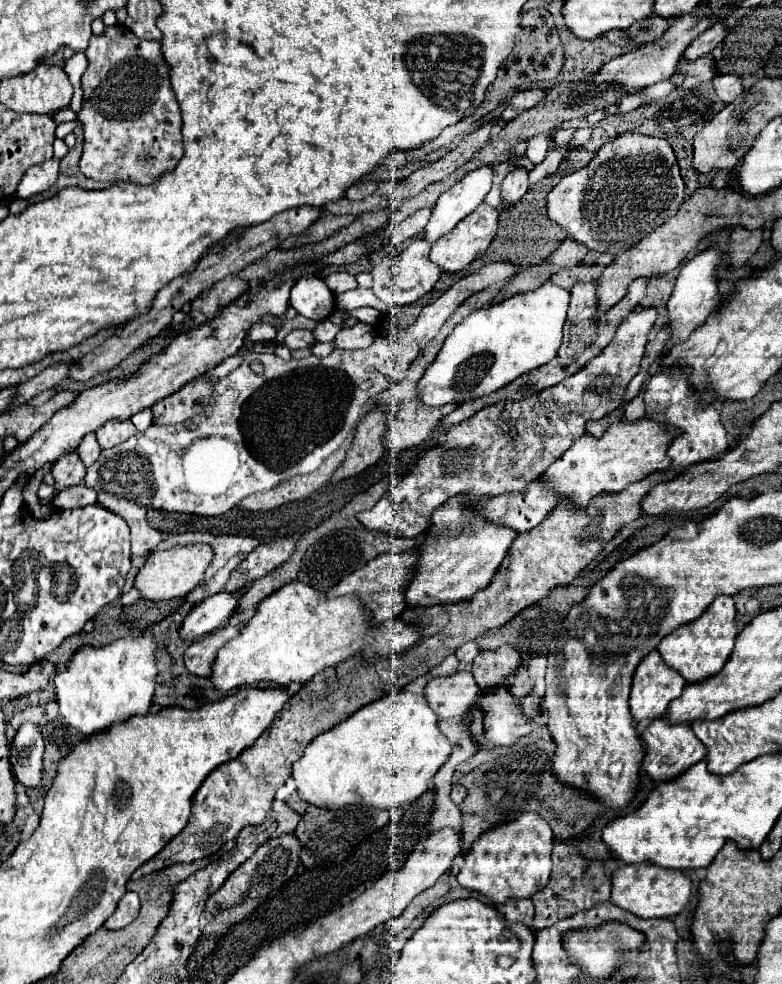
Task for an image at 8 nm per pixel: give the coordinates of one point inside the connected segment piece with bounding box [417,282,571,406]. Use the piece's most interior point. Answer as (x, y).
(495, 344)

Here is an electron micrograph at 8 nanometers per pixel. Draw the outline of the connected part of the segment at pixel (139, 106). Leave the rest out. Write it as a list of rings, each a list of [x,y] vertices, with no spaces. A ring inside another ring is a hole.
[[[115,24],[115,26],[105,26],[105,32],[99,34],[99,36],[91,36],[91,44],[89,48],[85,50],[85,56],[89,60],[89,66],[81,78],[81,86],[83,86],[83,106],[77,114],[77,118],[81,120],[83,124],[83,136],[85,136],[85,142],[83,142],[83,156],[81,156],[81,162],[79,162],[79,168],[85,176],[93,178],[93,180],[117,180],[117,182],[137,182],[137,184],[149,184],[153,182],[155,178],[159,178],[161,174],[165,174],[167,170],[171,170],[173,166],[177,166],[177,162],[181,160],[183,156],[183,140],[181,140],[181,126],[183,126],[183,118],[181,118],[181,108],[179,108],[179,102],[175,98],[175,92],[169,84],[169,68],[167,68],[167,62],[161,54],[161,46],[157,40],[143,40],[143,38],[137,38],[129,28],[121,26],[121,24]],[[145,156],[151,158],[151,162],[145,160]]]

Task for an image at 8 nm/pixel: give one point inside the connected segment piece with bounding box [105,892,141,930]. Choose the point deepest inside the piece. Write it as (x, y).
(128, 908)

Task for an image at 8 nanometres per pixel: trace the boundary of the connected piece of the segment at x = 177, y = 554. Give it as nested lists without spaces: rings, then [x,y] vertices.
[[[185,544],[185,546],[173,546],[163,552],[153,552],[143,564],[143,568],[139,570],[135,588],[139,588],[141,598],[153,600],[153,602],[183,598],[203,582],[203,574],[211,564],[213,554],[215,550],[209,544]]]

